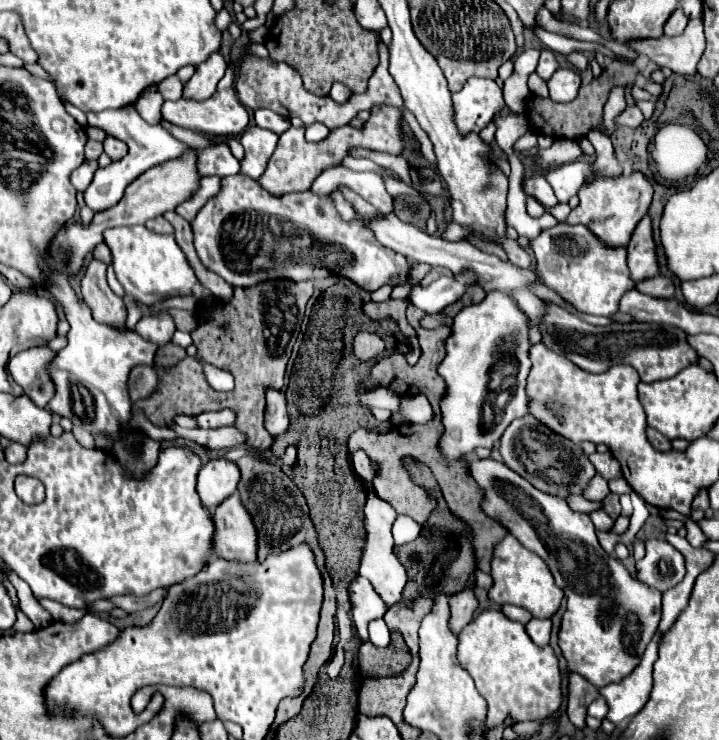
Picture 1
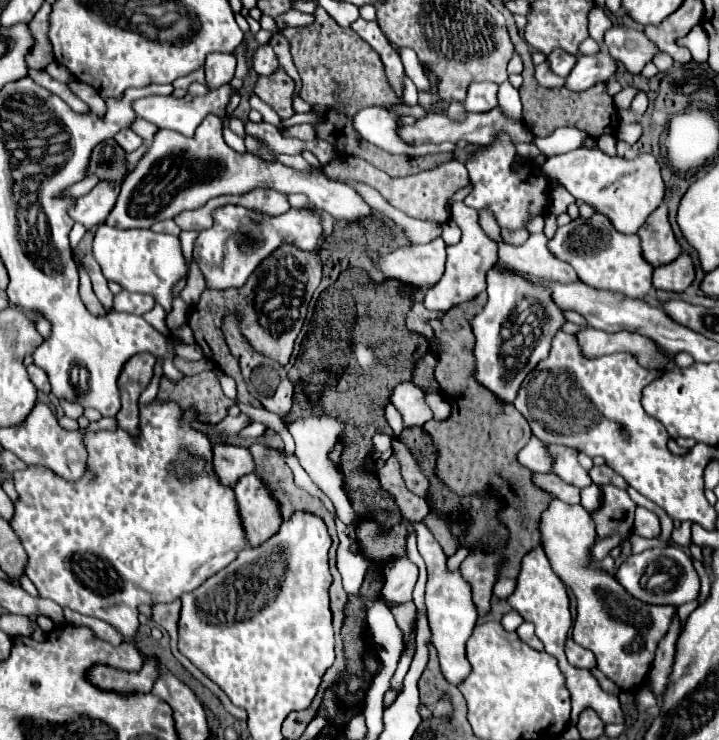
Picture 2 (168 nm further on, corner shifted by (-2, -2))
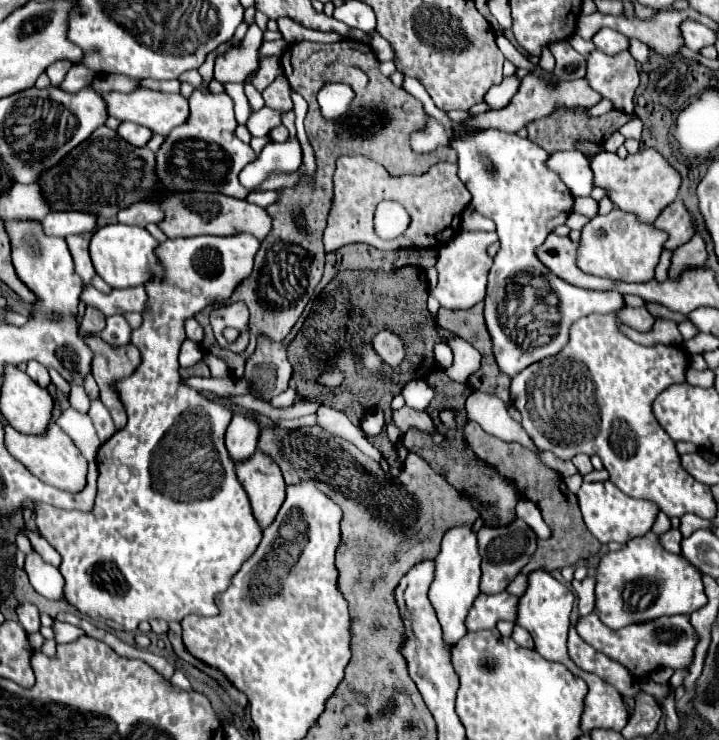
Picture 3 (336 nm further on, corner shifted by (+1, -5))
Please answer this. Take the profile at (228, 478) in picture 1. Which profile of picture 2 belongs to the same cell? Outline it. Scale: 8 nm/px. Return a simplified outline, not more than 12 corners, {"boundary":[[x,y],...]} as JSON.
{"boundary":[[218,442],[214,468],[222,482],[234,484],[254,470],[248,448]]}

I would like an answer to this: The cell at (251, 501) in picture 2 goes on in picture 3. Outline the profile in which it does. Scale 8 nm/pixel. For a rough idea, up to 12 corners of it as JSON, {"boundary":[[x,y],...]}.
{"boundary":[[255,451],[237,465],[259,527],[285,501],[285,481],[271,457]]}

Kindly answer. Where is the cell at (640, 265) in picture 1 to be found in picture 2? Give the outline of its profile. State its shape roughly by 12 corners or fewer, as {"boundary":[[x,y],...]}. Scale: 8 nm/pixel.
{"boundary":[[664,204],[638,236],[652,266],[680,256],[680,244]]}

